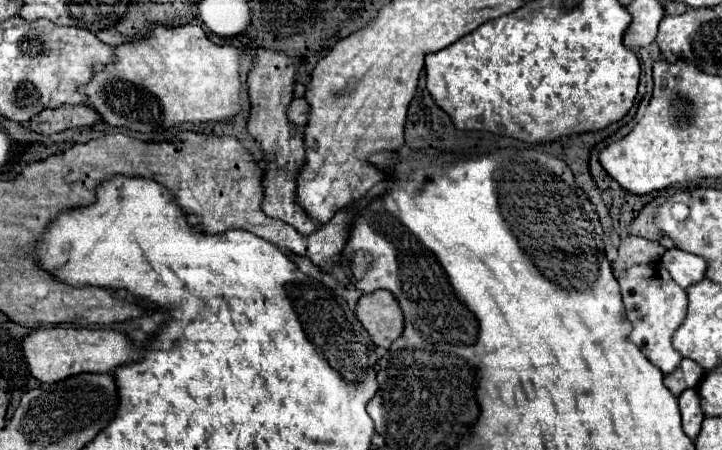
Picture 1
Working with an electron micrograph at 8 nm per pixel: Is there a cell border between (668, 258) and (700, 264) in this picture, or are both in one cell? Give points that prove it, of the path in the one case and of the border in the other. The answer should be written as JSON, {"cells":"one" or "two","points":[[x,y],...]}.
{"cells":"one","points":[[674,253]]}

